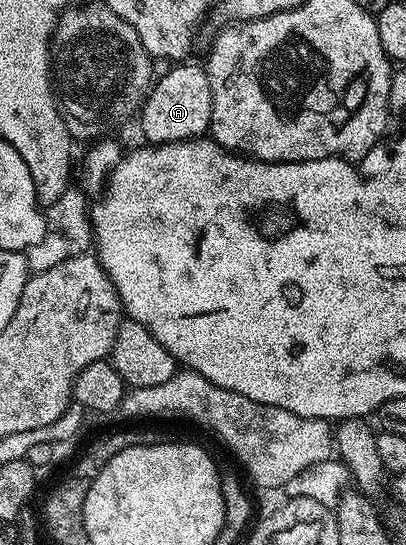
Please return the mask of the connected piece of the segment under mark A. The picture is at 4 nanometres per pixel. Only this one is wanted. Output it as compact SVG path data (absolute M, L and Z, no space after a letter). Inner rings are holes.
M176 63L164 74L155 78L154 84L138 110L138 122L144 132L143 140L153 145L175 141L195 141L209 132L212 124L212 96L207 68L203 64Z

